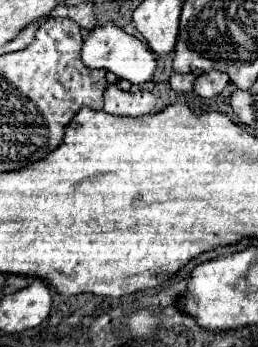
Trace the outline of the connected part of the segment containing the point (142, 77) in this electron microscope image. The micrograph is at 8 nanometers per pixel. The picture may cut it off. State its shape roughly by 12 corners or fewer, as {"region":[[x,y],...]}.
{"region":[[115,23],[97,25],[81,49],[85,67],[149,81],[153,51]]}

